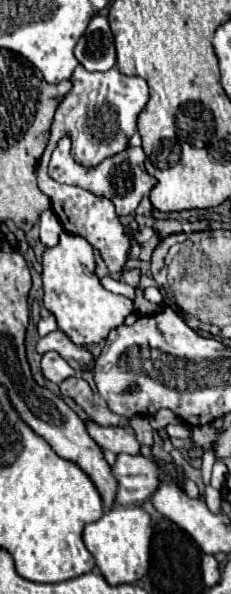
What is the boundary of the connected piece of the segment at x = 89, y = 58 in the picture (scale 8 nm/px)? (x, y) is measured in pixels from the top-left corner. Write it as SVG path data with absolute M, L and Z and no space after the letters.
M94 16L78 40L74 54L78 62L90 72L106 72L116 66L114 36L104 16Z

